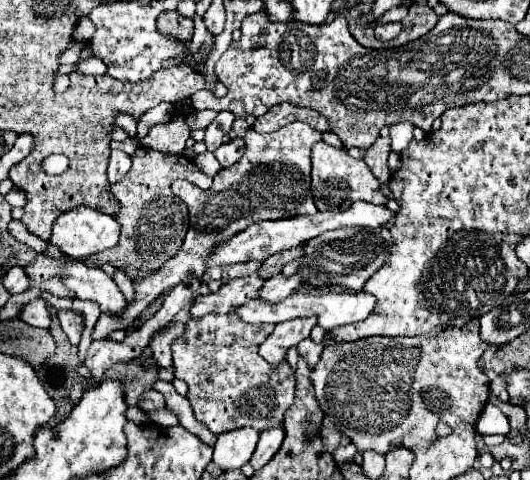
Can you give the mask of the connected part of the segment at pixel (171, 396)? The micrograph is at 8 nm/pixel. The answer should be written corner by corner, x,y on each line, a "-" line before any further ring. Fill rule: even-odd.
156,380
156,382
154,382
154,390
158,390
158,392
166,398
166,406
178,414
180,424
182,424
186,430
190,430
192,434
200,436
208,446
214,446
214,444
216,444
216,436
214,436
204,424
198,424
198,422
194,420
194,414
192,414
190,402
174,390
172,382

